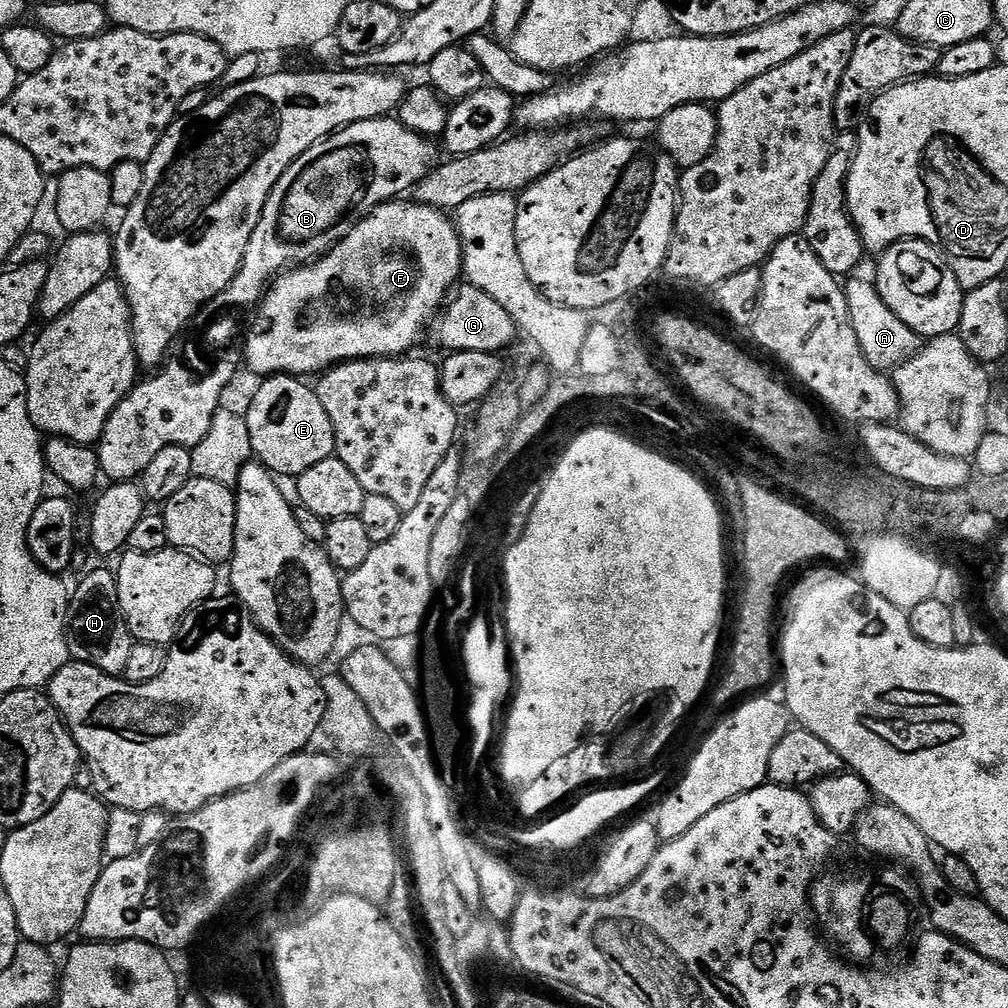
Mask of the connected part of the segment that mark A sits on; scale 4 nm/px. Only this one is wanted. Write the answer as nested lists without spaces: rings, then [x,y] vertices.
[[[860,274],[853,275],[844,284],[846,306],[850,310],[850,326],[854,326],[854,334],[858,338],[858,346],[862,346],[862,354],[866,354],[866,362],[885,374],[891,373],[900,364],[904,364],[922,347],[922,337],[910,330],[886,302],[882,302],[882,294],[878,294],[875,283],[871,279],[863,280]]]

